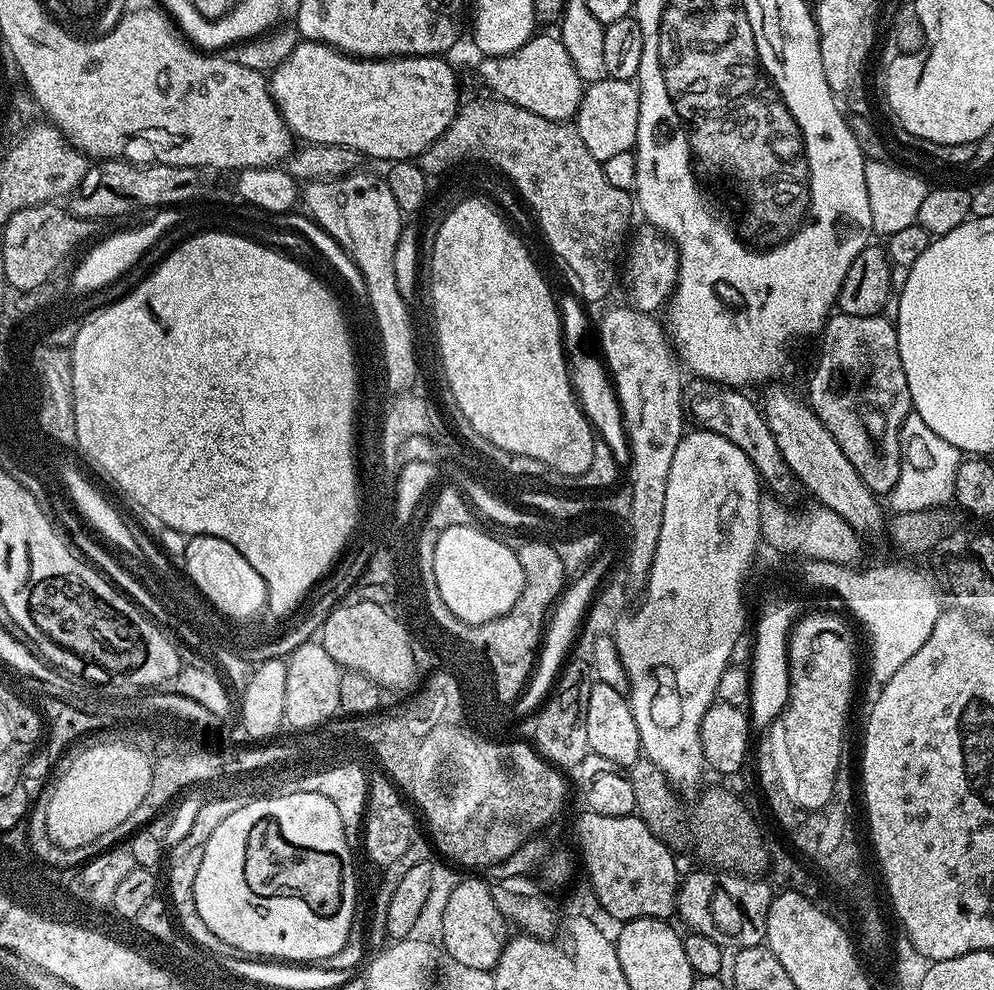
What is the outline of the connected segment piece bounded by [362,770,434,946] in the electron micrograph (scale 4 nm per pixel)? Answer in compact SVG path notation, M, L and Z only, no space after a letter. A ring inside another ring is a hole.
M376 770L368 778L367 806L365 808L364 826L362 829L362 848L365 848L370 860L380 868L378 874L378 886L374 892L375 905L372 908L372 916L369 928L366 928L369 939L376 946L383 945L387 941L386 930L387 907L394 896L398 882L402 876L410 870L411 866L429 861L434 854L431 841L424 833L423 827L405 800L403 793L387 776L387 773Z

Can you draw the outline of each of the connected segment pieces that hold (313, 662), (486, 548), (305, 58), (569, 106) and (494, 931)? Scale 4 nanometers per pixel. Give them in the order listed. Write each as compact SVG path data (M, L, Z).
M309 642L298 646L287 657L286 670L286 710L284 718L287 727L292 730L316 730L319 724L324 724L332 715L340 712L338 702L338 682L341 667L330 658L323 643Z
M455 522L446 529L438 538L438 544L434 548L434 582L438 582L438 594L442 602L462 622L467 624L485 624L510 610L514 602L518 600L518 594L522 594L524 575L522 566L516 557L516 549L507 548L501 540L496 540L487 531L479 532L471 523L462 524Z
M304 40L296 47L284 62L273 68L270 73L270 87L272 97L280 111L280 117L286 122L297 141L310 144L337 144L352 148L361 157L373 156L376 160L393 162L399 160L411 161L421 156L429 146L452 124L453 118L462 103L460 88L456 85L456 72L447 64L447 59L438 56L389 56L387 58L361 58L349 56L347 52L340 52L328 44L319 44L316 40Z
M533 34L523 46L505 56L489 56L481 59L480 76L489 88L489 93L499 99L509 100L530 114L538 114L551 120L571 121L584 100L586 85L580 79L566 46L562 46L559 35L540 36Z
M476 876L469 880L461 878L447 899L442 919L441 945L443 950L448 951L447 959L460 962L471 969L492 972L498 958L502 958L502 950L509 939L510 924L494 902L489 881L479 880Z

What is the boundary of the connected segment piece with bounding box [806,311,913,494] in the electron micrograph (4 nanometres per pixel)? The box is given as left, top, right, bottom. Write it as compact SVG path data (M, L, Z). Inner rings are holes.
M837 311L828 317L824 324L824 331L819 337L820 357L816 360L816 369L808 380L807 403L814 410L814 414L834 434L834 442L846 450L846 458L854 460L858 466L858 478L866 476L866 486L871 492L887 494L894 490L894 482L898 482L900 473L900 454L874 454L864 430L858 424L856 410L866 408L866 404L890 408L892 416L900 416L903 420L913 411L910 398L910 386L906 382L906 370L902 370L902 354L898 354L898 334L895 323L879 316L848 316L845 312Z

